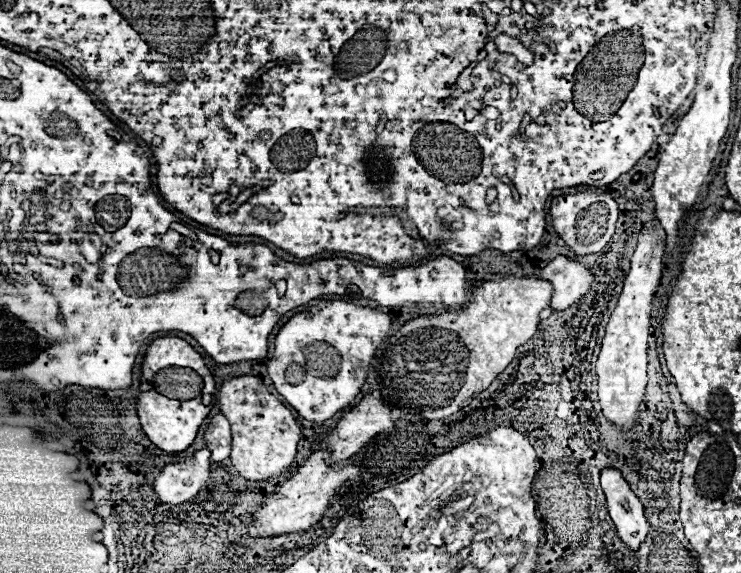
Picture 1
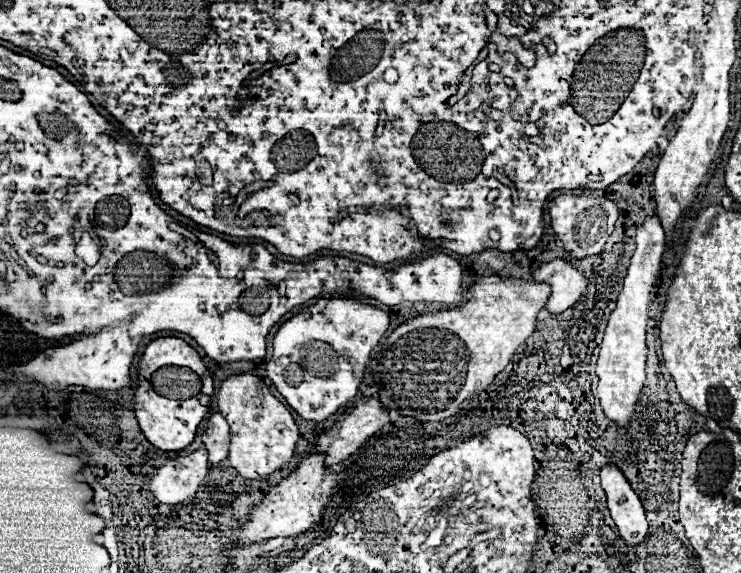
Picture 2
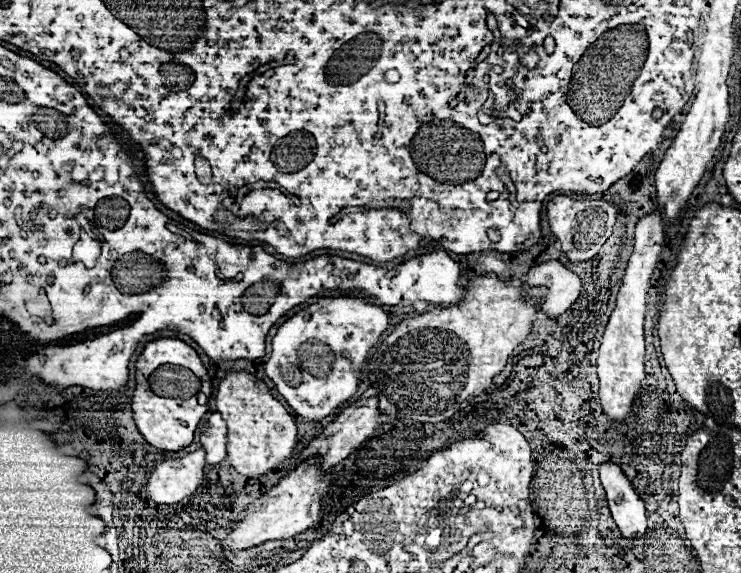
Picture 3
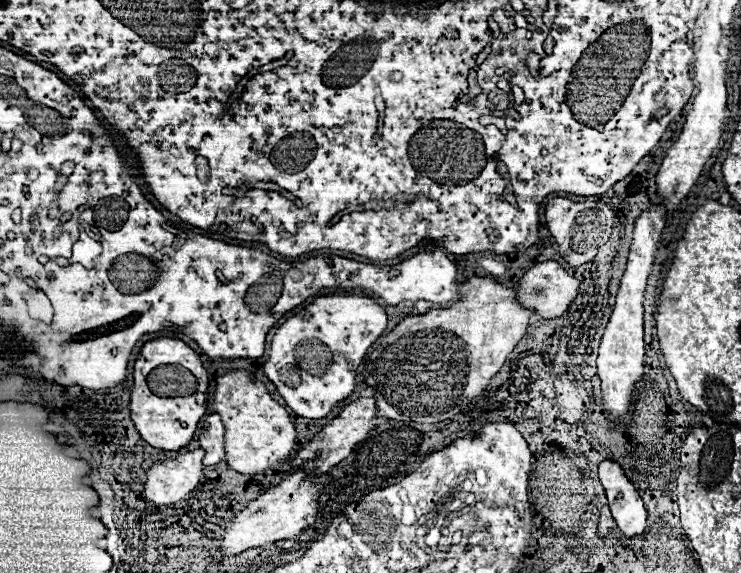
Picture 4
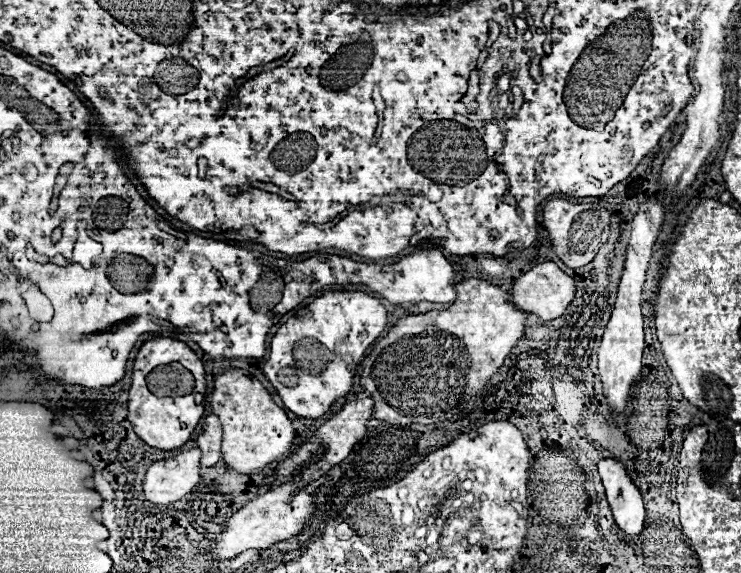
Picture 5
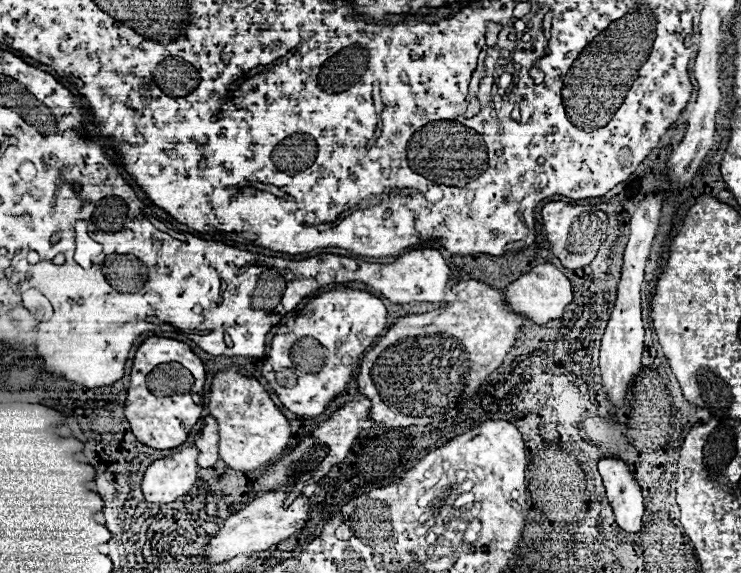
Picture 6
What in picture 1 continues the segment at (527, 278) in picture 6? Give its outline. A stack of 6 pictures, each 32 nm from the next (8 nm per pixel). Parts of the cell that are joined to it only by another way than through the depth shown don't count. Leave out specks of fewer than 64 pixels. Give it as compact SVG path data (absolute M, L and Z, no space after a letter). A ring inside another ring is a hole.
M570 256L554 258L542 268L540 276L548 278L554 286L554 296L550 306L556 312L570 308L584 294L588 294L594 280L594 274L588 270L588 266L582 262L576 262Z

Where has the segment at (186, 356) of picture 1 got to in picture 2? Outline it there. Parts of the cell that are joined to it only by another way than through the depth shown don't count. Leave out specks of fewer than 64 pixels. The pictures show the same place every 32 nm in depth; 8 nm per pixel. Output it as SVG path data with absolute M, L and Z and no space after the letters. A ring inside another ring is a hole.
M168 336L168 338L156 338L156 340L152 340L146 346L146 352L142 354L142 360L140 360L140 384L142 386L150 384L144 378L144 374L148 372L146 366L154 366L154 368L150 368L150 372L152 372L152 370L166 365L190 368L202 378L201 393L209 396L213 395L214 383L212 377L209 375L209 370L204 366L204 362L200 358L200 354L190 344L186 344L184 340L172 338L172 336Z

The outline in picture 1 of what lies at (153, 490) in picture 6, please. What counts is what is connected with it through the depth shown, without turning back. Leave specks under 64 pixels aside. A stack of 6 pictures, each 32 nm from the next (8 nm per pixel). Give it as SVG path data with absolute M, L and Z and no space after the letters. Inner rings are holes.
M202 448L194 452L194 456L180 458L178 462L164 466L154 482L154 490L160 500L168 504L182 504L192 500L210 478L210 456L210 450Z

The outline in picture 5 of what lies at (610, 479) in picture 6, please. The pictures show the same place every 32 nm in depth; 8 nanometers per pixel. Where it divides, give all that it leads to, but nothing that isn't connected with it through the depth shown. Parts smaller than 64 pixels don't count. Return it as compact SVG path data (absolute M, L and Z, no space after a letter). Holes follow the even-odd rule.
M606 458L598 462L598 472L620 530L624 530L628 536L640 534L644 530L646 510L642 504L640 490L634 486L624 466L618 460Z

